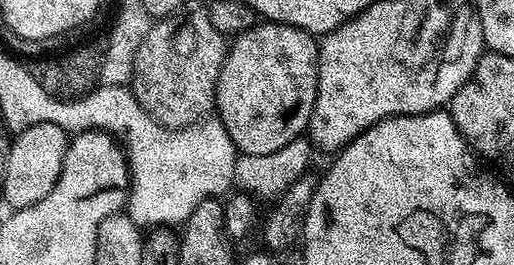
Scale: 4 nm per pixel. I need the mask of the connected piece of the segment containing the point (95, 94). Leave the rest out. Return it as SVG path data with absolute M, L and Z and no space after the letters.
M99 84L82 97L66 99L66 107L62 107L62 119L66 119L65 131L68 135L103 130L110 132L123 143L131 174L126 214L140 229L179 226L186 221L200 201L223 196L222 193L227 194L233 188L238 150L217 116L209 115L192 126L165 127L156 122L140 105L129 86Z

